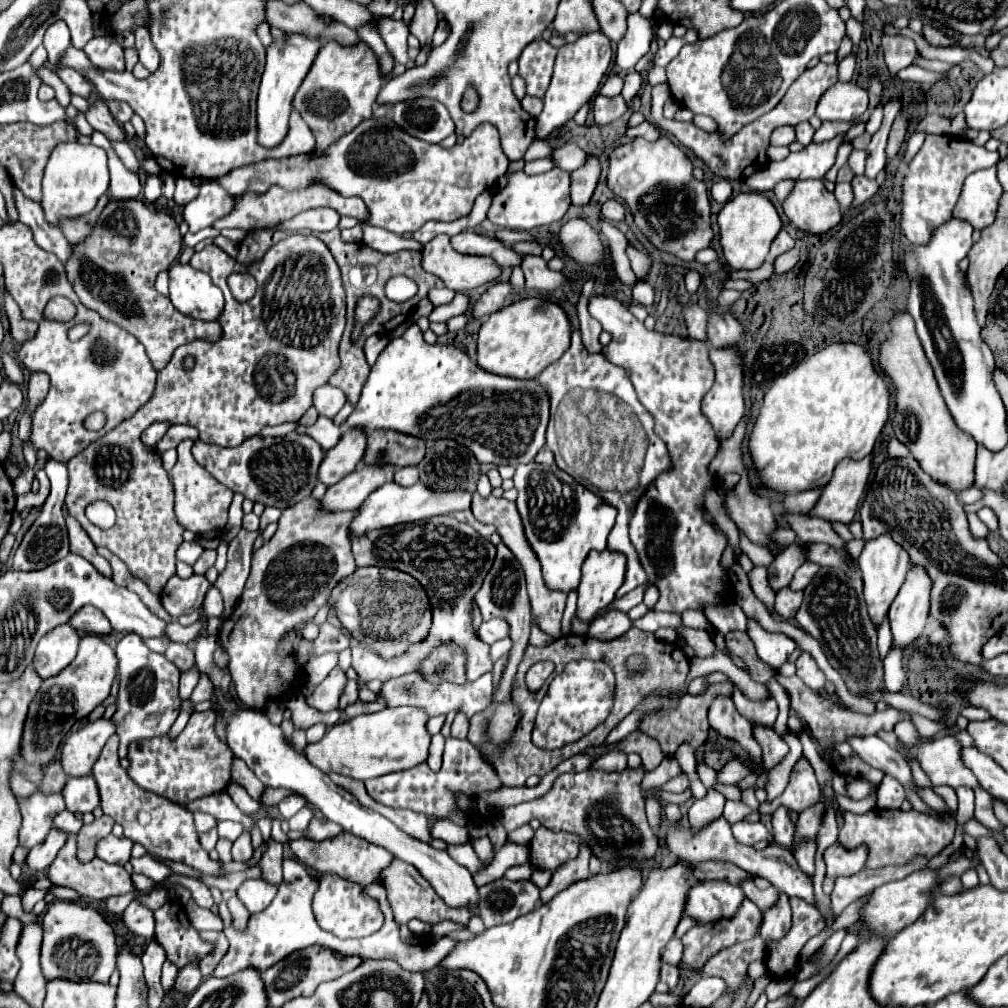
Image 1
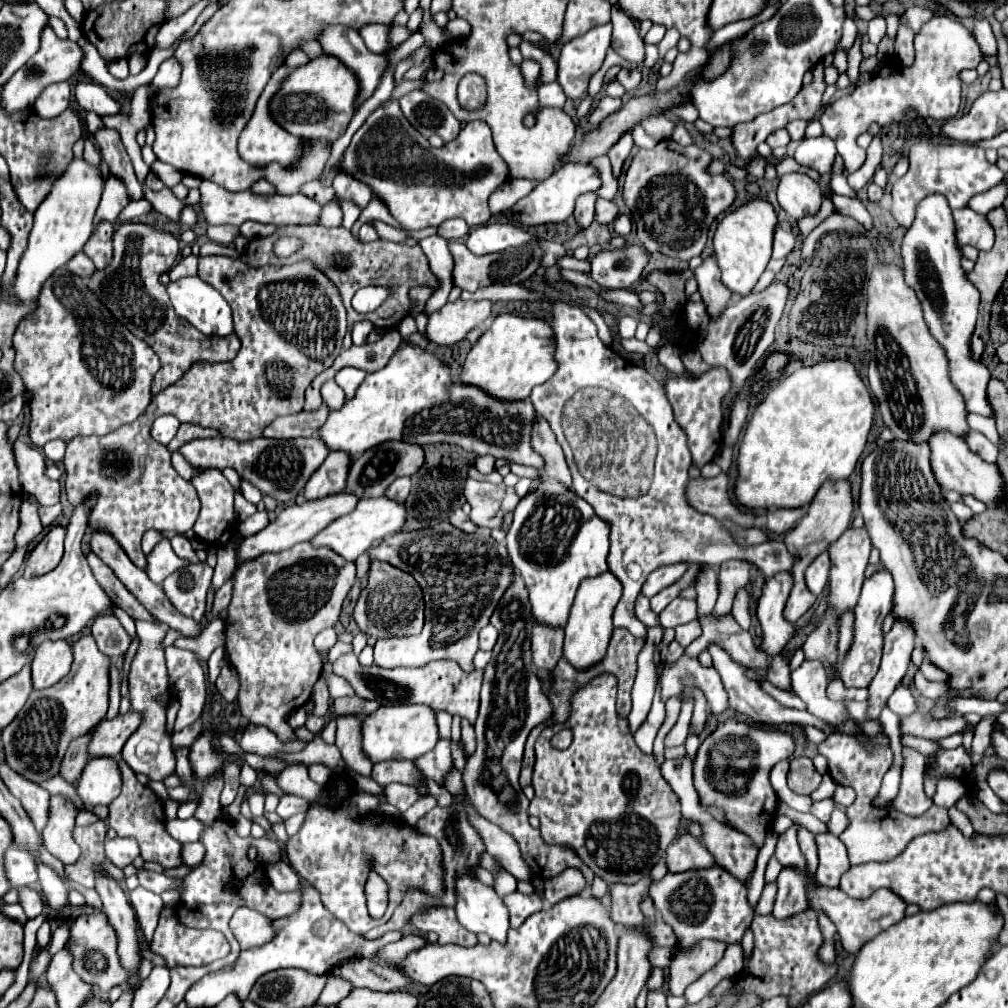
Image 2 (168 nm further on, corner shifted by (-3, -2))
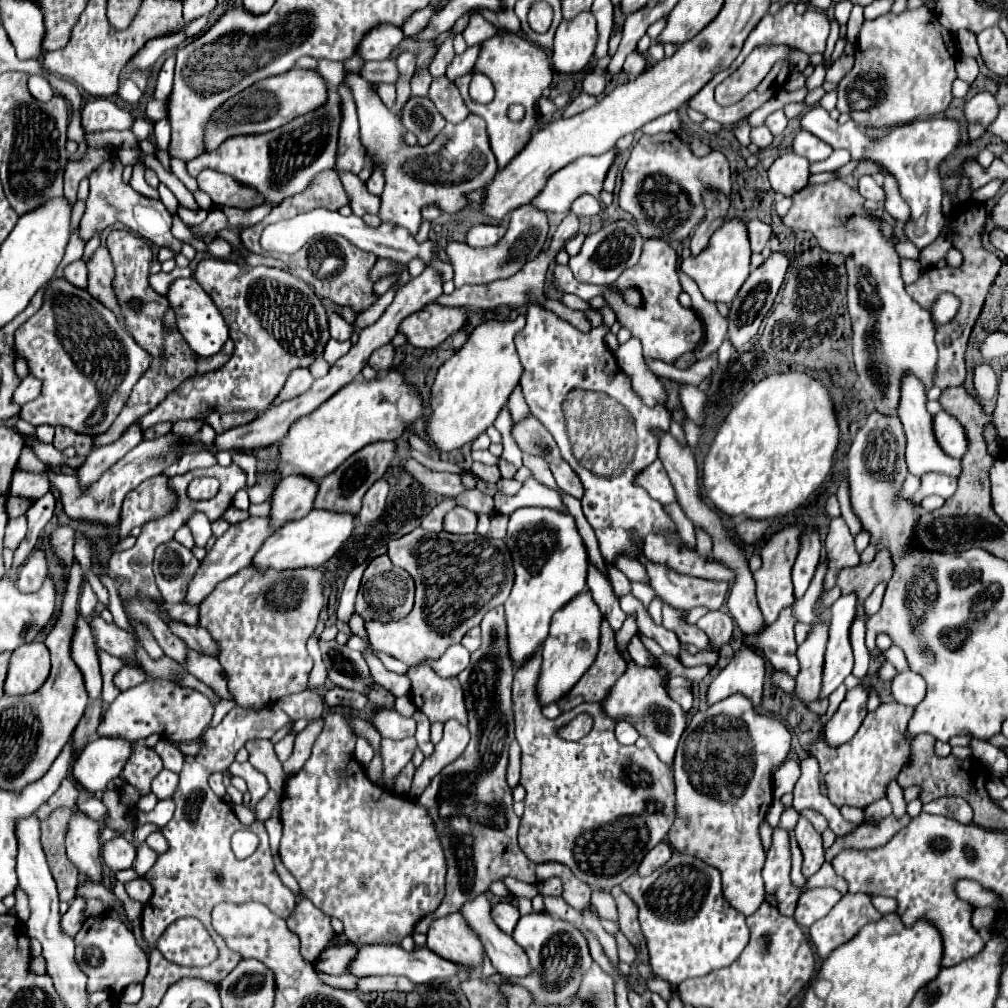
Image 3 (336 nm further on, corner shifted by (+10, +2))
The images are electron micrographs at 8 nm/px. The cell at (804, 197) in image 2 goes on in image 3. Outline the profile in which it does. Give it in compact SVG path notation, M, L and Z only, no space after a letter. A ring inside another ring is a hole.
M796 154L780 156L768 170L768 180L774 192L782 196L794 196L808 184L810 164L806 158Z

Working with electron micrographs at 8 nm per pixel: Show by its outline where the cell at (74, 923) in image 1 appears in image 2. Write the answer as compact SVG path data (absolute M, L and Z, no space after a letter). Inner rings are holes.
M91 912L83 914L77 920L71 920L71 938L67 942L73 952L75 972L89 984L97 986L101 992L109 992L113 986L123 986L129 982L129 972L121 966L117 954L117 932L109 924L107 914Z

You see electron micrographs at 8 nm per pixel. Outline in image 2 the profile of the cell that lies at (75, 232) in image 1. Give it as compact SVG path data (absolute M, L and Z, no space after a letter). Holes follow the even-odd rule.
M101 222L93 236L89 238L87 246L83 248L83 252L93 260L93 264L97 266L97 270L103 270L111 258L113 258L113 232L115 232L115 226L111 222Z

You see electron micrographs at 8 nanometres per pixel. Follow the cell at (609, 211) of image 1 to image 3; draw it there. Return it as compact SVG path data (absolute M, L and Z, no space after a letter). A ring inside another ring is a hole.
M584 194L584 196L576 198L570 210L574 214L578 214L578 216L598 216L602 212L600 202L594 196L590 196L590 194Z

